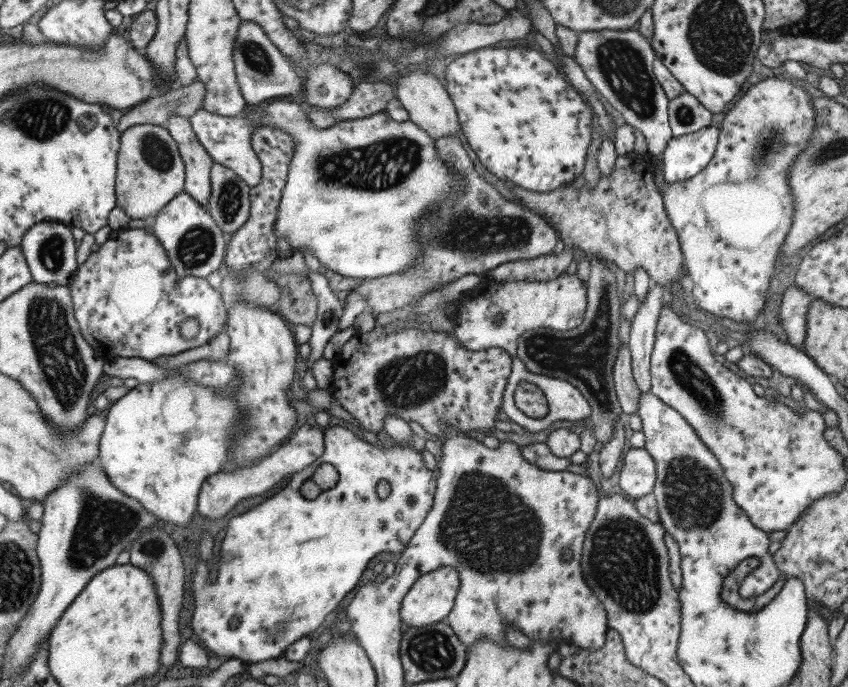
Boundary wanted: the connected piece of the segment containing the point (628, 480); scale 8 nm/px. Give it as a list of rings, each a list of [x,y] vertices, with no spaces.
[[[630,448],[619,470],[619,487],[627,498],[641,498],[653,490],[655,470],[653,459],[645,449]]]

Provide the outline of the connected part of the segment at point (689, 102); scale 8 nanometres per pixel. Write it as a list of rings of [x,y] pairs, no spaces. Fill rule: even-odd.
[[[685,92],[668,101],[668,125],[673,137],[707,127],[711,113],[694,96]]]

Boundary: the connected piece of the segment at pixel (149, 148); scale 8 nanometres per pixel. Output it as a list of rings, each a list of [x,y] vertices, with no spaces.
[[[136,124],[120,132],[116,156],[116,205],[129,219],[149,222],[184,188],[184,164],[165,126]]]

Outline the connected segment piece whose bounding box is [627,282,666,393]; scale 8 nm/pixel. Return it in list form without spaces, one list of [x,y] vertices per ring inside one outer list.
[[[650,282],[648,287],[645,300],[638,304],[637,311],[633,315],[627,336],[627,348],[631,355],[631,374],[640,393],[649,391],[651,387],[650,354],[657,318],[662,310],[661,301],[666,298],[661,285]]]

